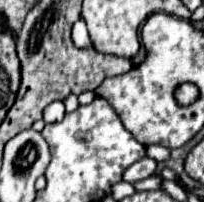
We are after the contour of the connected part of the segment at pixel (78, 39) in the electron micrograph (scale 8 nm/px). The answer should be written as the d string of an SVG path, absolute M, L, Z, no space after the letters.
M83 19L75 21L75 25L73 25L73 43L77 47L91 47L91 39L87 35L87 27L85 27Z

